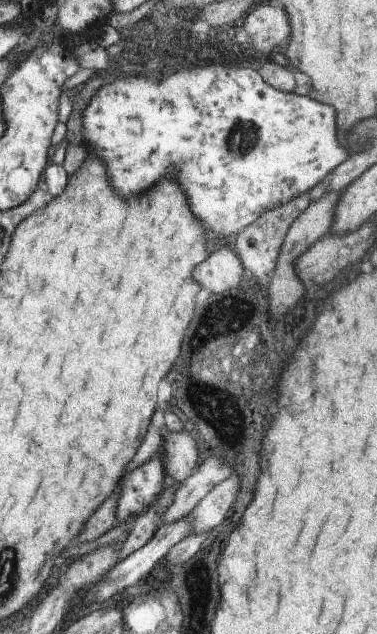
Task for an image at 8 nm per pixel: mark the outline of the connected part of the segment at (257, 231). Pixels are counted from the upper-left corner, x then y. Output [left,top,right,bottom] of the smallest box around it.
[234,191,310,291]

